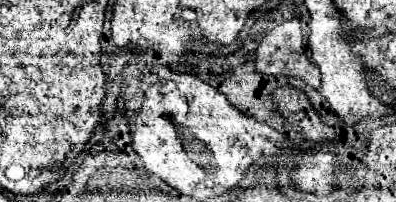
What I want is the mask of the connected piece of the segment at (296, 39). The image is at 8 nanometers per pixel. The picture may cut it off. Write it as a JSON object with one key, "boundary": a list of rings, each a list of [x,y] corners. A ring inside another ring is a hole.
{"boundary":[[[298,19],[280,23],[266,33],[256,51],[256,67],[260,67],[260,71],[270,71],[270,75],[300,77],[315,89],[321,85],[318,67],[306,57]]]}

